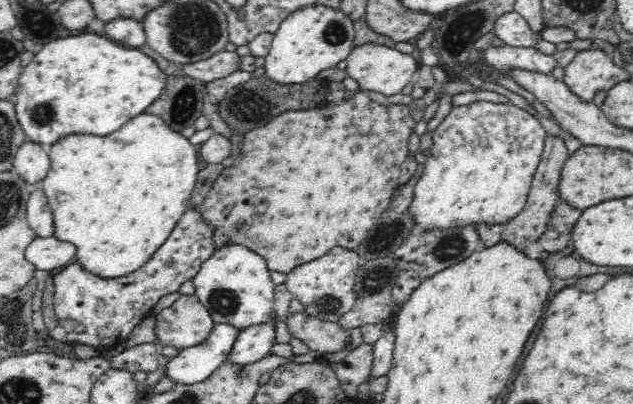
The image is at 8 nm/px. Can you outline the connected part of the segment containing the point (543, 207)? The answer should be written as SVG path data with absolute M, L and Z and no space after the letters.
M556 136L546 137L543 155L534 174L524 208L510 222L501 225L477 226L478 237L484 246L491 247L501 242L510 243L514 249L524 253L530 242L537 241L546 232L554 206L561 199L558 193L559 178L568 157L568 148L564 145L564 140Z

